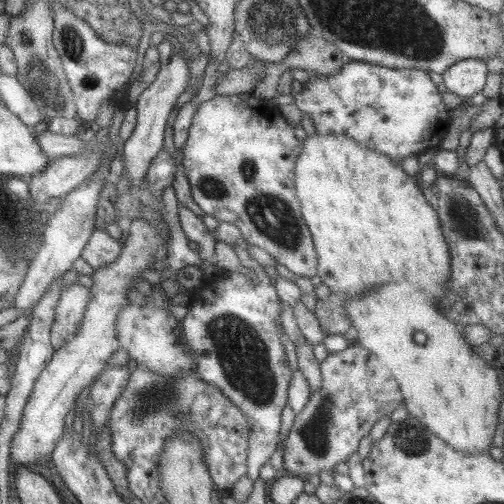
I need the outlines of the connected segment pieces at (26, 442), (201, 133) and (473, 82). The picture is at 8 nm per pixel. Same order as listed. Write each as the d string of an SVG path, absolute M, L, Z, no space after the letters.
M157 212L158 218L161 218L162 224L153 228L145 219L133 219L129 225L129 233L123 238L122 249L115 261L99 267L91 274L93 285L89 289L90 300L87 302L87 311L79 332L74 340L67 342L62 348L54 353L53 359L47 365L47 368L41 373L37 379L35 388L27 400L24 420L22 421L19 432L15 434L15 440L11 444L11 462L17 466L28 467L29 464L45 464L48 458L52 458L54 450L57 448L59 441L62 440L67 426L67 416L72 412L73 404L77 400L77 396L83 392L83 388L94 381L96 376L105 369L107 361L111 358L111 354L118 349L118 336L115 330L114 321L118 317L118 313L130 305L125 296L125 289L133 287L131 279L134 276L139 277L139 273L149 270L151 262L153 262L153 254L157 248L166 246L167 237L169 236L169 228L167 222Z
M247 93L225 96L215 94L213 98L199 103L195 114L193 114L193 118L191 118L191 126L187 130L187 140L185 140L185 144L183 144L181 149L181 164L189 183L191 199L199 205L199 208L205 214L209 214L209 216L212 216L218 222L233 224L233 226L239 229L240 235L242 236L241 239L244 242L265 250L277 263L285 266L294 275L311 279L316 275L317 255L309 229L305 222L303 222L303 218L301 218L301 206L299 206L299 200L297 200L297 194L295 194L295 172L293 172L293 165L295 165L295 157L297 157L299 151L301 151L301 144L295 138L295 134L293 134L293 125L289 124L289 121L285 120L279 114L279 110L269 101L255 98L252 94Z
M466 58L448 66L441 77L443 86L448 92L467 99L480 92L485 86L487 74L488 71L483 60Z

